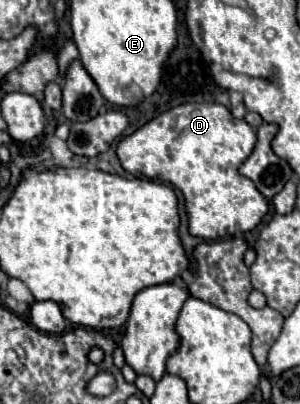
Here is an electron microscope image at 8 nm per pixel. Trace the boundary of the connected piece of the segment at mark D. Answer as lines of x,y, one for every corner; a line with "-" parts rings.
203,102
203,104
181,104
163,112
161,116
147,122
143,128
123,138
117,148
117,156
123,168
131,174
143,174
147,178
171,182
177,186
187,202
189,214
189,232
203,240
217,240
233,236
235,232
253,230
263,216
269,212
267,198
255,188
255,184
239,174
239,166
245,162
249,152
253,152
257,138
253,128
245,120
233,118
227,106

